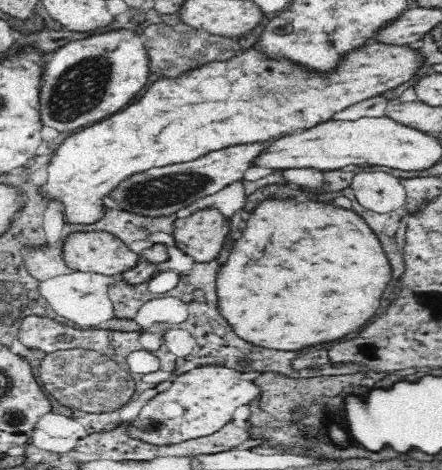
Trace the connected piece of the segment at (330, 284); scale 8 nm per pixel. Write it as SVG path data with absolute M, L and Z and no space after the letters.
M272 198L254 208L246 220L242 238L234 244L226 264L218 272L218 309L236 334L248 342L276 350L302 350L362 328L380 308L390 274L392 268L378 236L356 212L330 202Z

